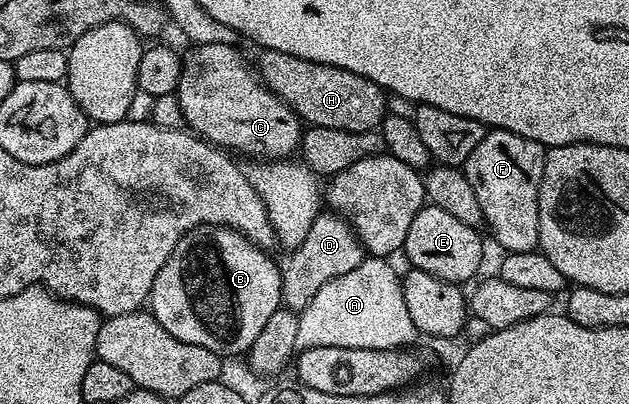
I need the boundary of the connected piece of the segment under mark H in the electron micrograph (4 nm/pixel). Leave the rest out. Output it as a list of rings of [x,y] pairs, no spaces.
[[[263,49],[260,54],[259,65],[257,61],[257,72],[263,78],[263,84],[272,89],[298,115],[300,121],[308,126],[333,127],[337,131],[369,131],[370,129],[378,130],[383,124],[383,119],[388,114],[388,94],[377,83],[353,71],[345,71],[341,67],[333,67],[325,63],[313,63],[309,59],[301,59],[285,51]]]

